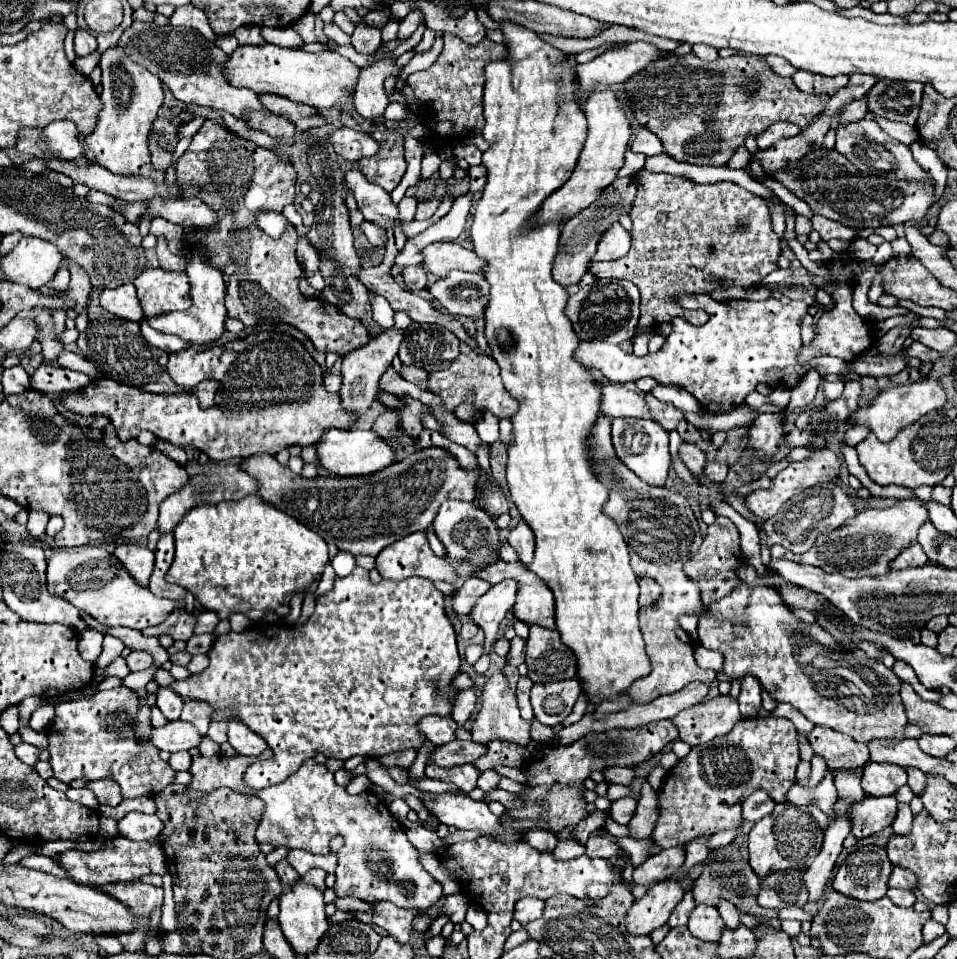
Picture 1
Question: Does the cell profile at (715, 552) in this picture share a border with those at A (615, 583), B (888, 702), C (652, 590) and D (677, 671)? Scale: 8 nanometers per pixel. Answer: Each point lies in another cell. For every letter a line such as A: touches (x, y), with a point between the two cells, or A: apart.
A: apart
B: touches (723, 596)
C: apart
D: touches (692, 577)

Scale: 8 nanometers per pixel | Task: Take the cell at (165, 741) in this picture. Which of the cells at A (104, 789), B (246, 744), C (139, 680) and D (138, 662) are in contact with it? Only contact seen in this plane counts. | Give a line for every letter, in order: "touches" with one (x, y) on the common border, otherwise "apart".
A: apart
B: apart
C: apart
D: apart

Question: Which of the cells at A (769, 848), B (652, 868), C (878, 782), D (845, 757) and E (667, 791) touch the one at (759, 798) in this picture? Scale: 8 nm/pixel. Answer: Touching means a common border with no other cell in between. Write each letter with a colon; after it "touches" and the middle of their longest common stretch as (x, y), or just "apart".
A: touches (764, 815)
B: apart
C: apart
D: apart
E: touches (752, 793)

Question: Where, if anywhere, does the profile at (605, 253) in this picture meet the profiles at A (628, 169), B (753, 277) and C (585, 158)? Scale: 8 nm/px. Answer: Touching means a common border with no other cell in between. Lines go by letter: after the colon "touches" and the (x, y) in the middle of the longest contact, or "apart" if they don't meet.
A: apart
B: touches (618, 257)
C: apart

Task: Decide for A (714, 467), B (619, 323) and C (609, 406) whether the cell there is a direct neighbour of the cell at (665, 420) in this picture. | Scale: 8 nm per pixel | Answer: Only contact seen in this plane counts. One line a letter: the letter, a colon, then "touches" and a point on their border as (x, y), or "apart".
A: apart
B: apart
C: touches (648, 406)

